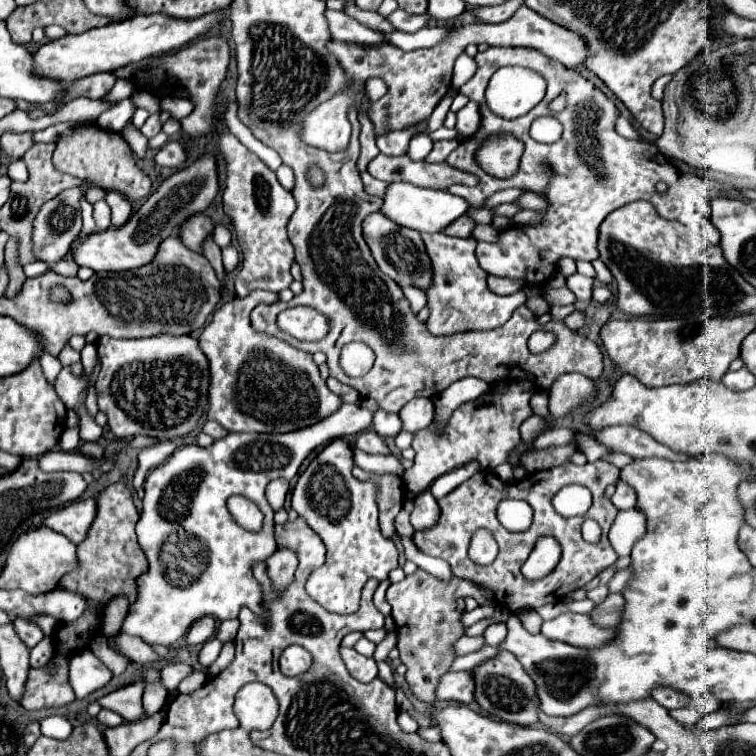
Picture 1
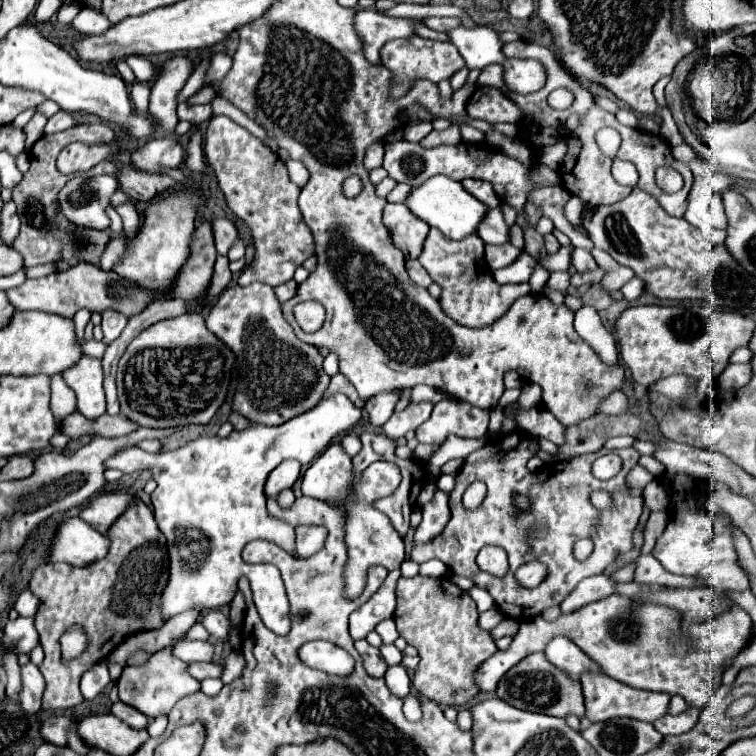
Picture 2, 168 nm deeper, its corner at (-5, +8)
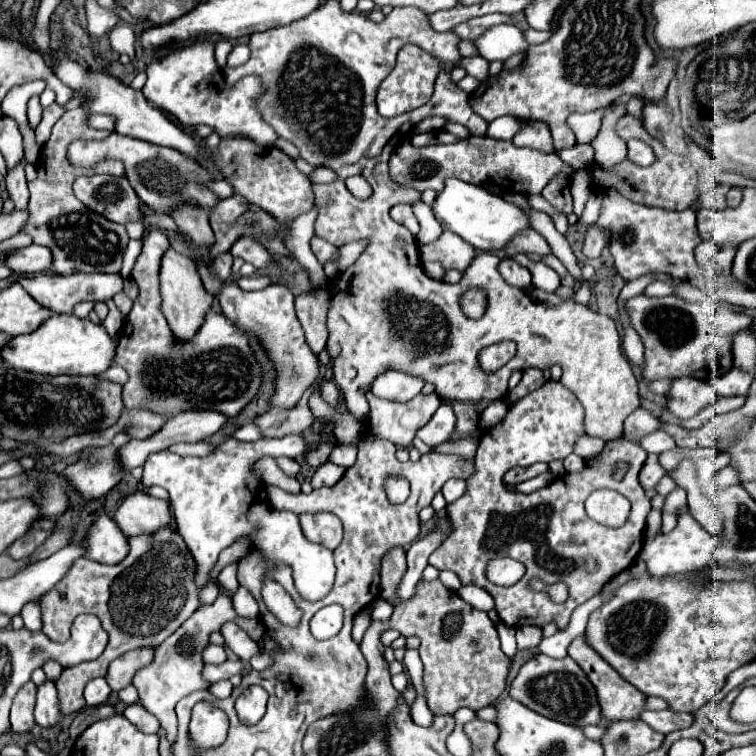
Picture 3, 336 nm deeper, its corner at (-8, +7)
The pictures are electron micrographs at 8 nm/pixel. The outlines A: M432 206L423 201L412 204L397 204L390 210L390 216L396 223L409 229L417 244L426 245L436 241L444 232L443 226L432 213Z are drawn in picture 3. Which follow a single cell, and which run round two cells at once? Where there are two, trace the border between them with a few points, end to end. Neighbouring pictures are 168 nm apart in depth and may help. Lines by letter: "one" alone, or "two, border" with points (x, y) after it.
A: two, border (411, 204), (412, 213), (419, 225), (419, 230), (415, 236)

